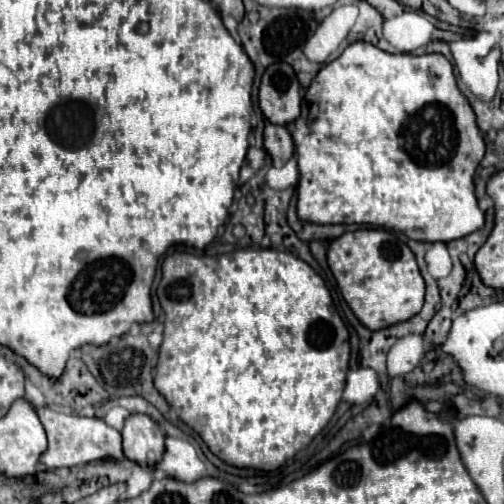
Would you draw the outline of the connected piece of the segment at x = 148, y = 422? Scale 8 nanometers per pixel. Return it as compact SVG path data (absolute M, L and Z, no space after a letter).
M130 414L122 428L124 456L140 466L154 466L164 454L164 434L146 414Z

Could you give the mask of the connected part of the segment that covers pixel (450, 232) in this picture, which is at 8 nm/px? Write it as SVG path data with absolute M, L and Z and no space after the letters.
M354 42L350 44L336 60L326 64L310 84L310 88L304 94L302 102L302 114L294 122L296 130L294 134L294 146L298 154L298 170L300 170L300 182L298 182L298 218L304 222L314 224L372 224L382 226L388 230L404 232L408 238L418 242L450 242L464 238L476 230L480 230L486 222L484 212L478 206L476 190L474 190L474 174L478 164L484 158L486 142L482 138L482 132L476 124L476 116L472 106L468 104L466 96L460 92L452 64L442 54L424 54L424 56L410 56L410 54L390 54L374 44L368 42Z

